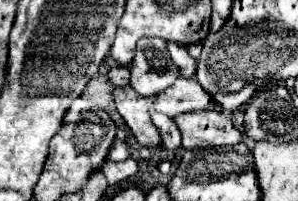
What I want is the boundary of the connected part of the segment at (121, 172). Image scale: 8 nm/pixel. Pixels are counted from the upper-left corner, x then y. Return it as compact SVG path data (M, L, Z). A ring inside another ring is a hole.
M132 156L128 160L124 160L124 162L112 162L112 160L108 160L106 166L102 168L102 172L108 178L108 184L116 184L120 180L126 180L126 178L134 176L138 172L138 162Z

